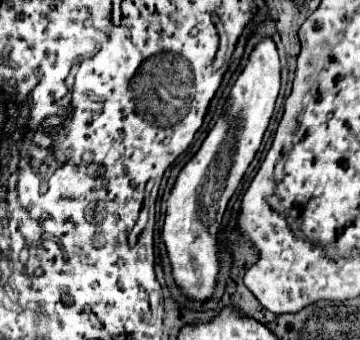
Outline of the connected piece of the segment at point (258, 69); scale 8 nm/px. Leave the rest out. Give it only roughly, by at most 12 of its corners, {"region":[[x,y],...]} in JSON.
{"region":[[250,53],[168,197],[162,239],[190,299],[214,293],[216,233],[280,91]]}

